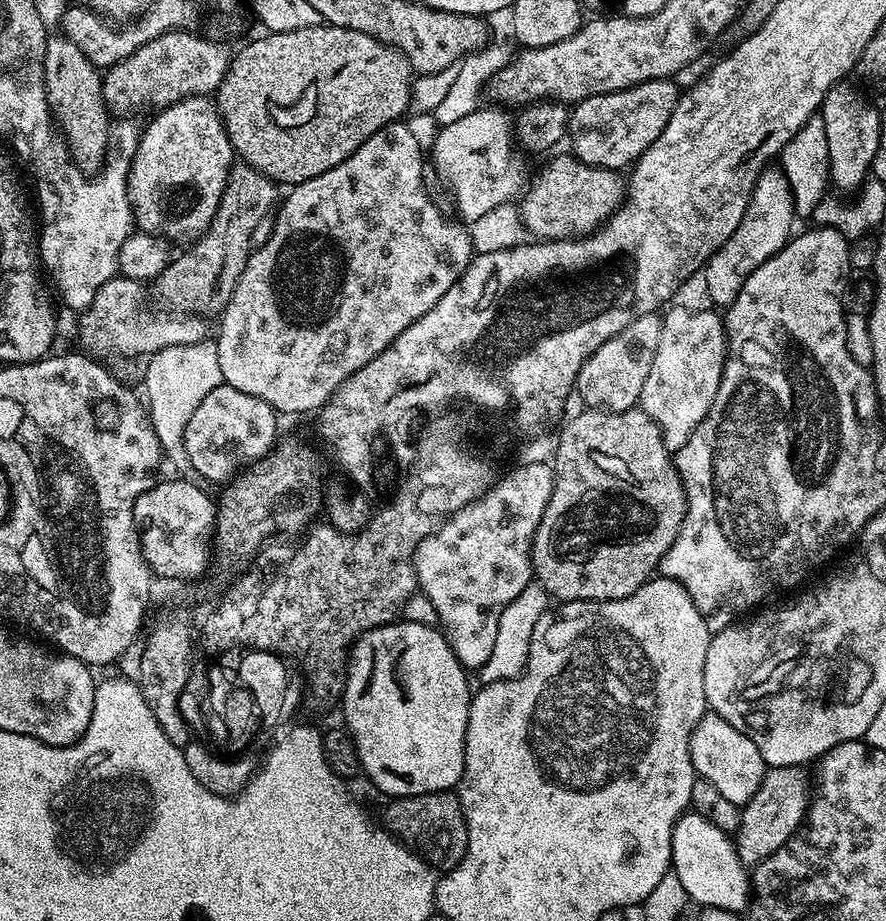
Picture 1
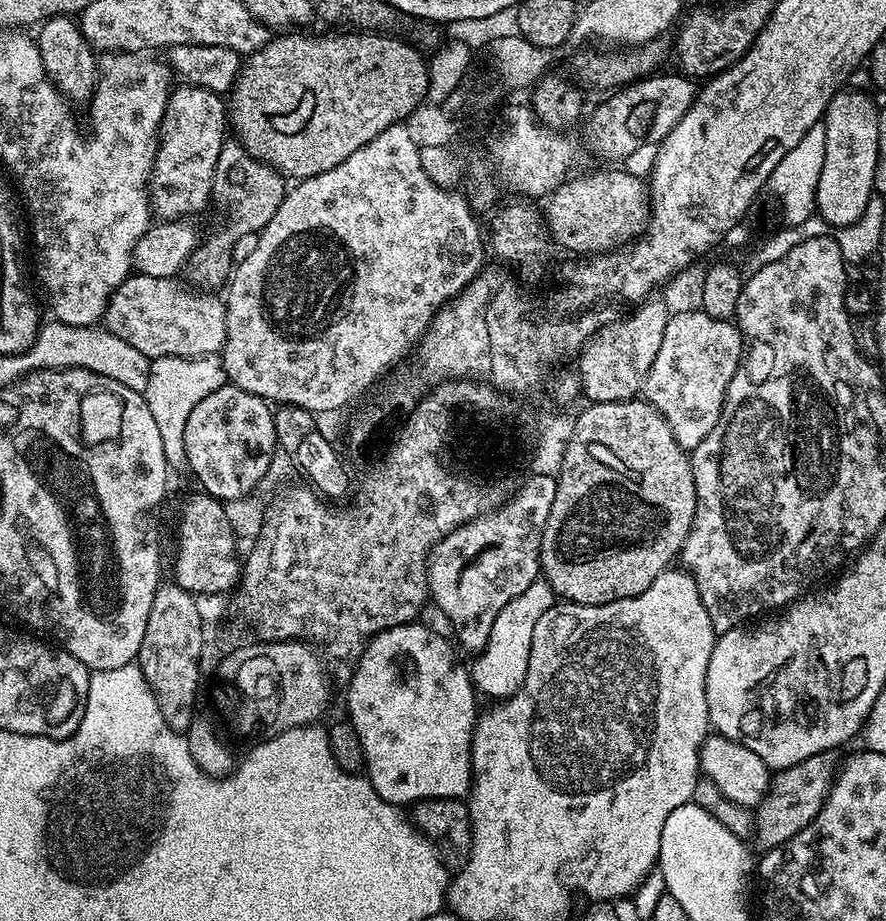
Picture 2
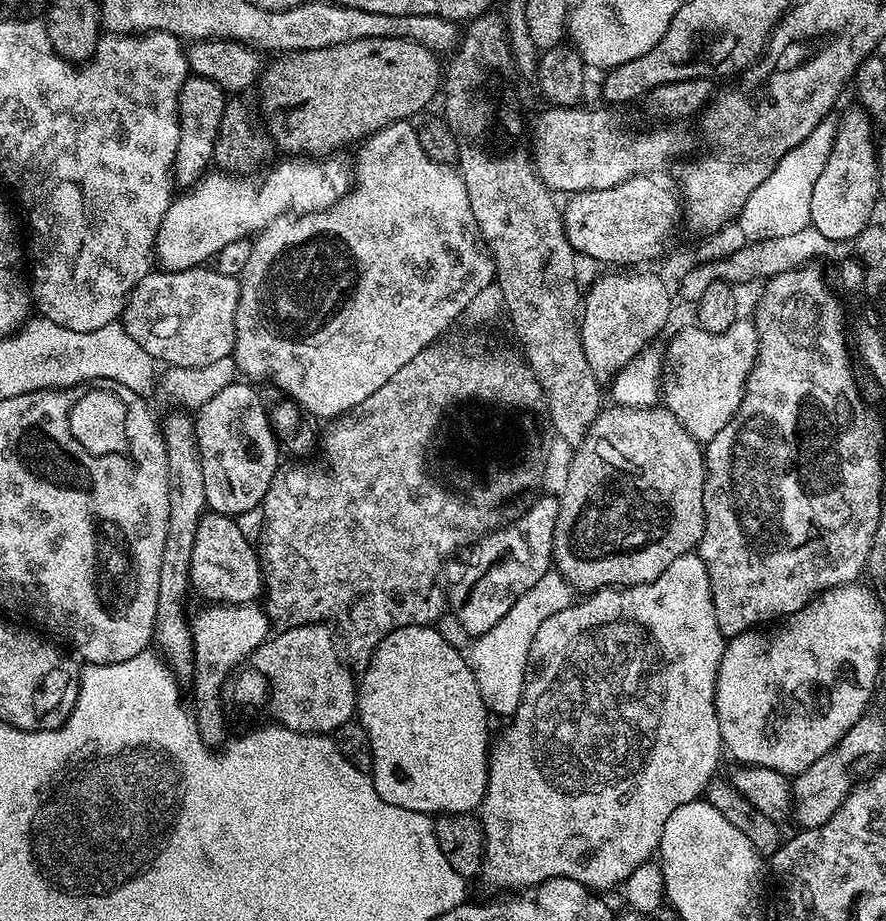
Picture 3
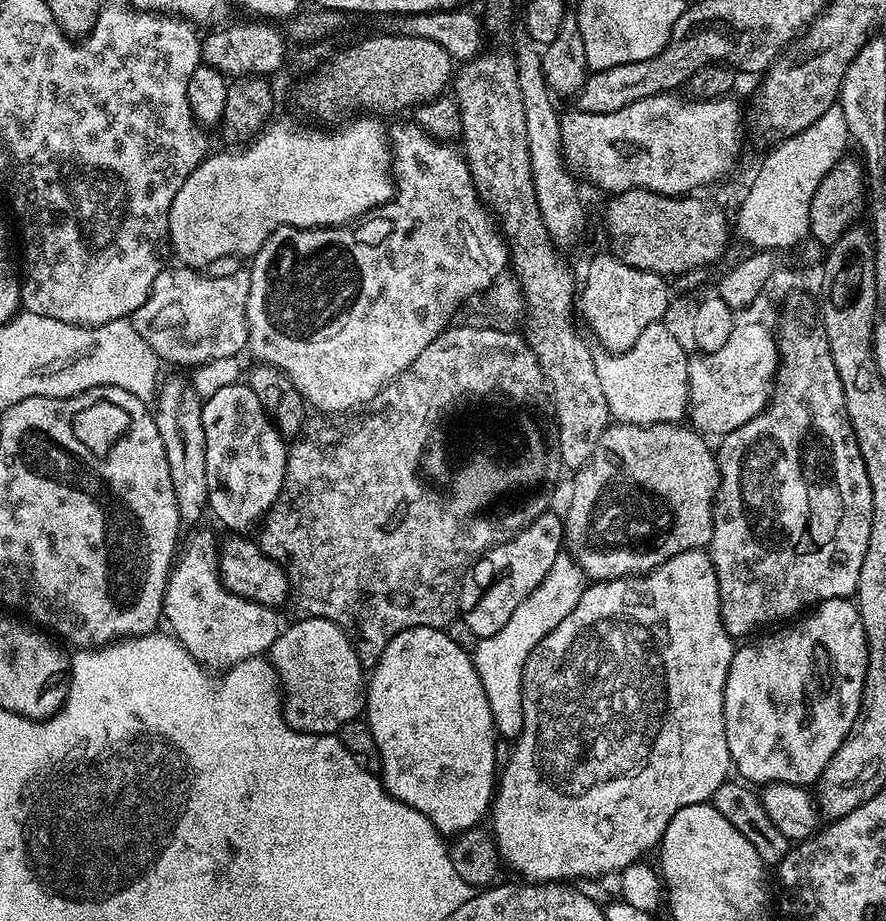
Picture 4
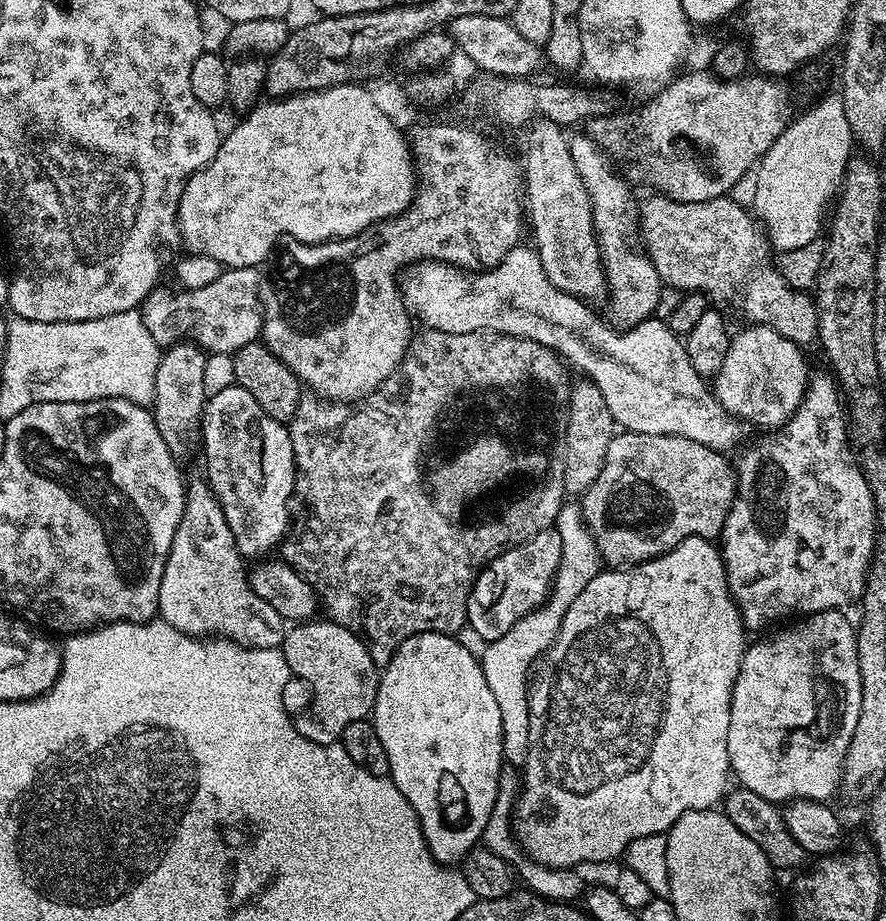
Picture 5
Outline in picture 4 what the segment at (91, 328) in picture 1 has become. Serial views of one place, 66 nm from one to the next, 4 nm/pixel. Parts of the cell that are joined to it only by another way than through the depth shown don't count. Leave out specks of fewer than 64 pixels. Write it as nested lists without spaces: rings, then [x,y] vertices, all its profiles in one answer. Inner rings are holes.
[[[187,266],[169,267],[154,278],[154,286],[130,317],[134,330],[150,342],[150,350],[160,357],[165,365],[190,364],[197,366],[214,362],[214,358],[239,357],[248,347],[248,323],[246,322],[246,304],[250,298],[250,278],[248,272],[229,270],[224,276],[210,276],[203,271]]]

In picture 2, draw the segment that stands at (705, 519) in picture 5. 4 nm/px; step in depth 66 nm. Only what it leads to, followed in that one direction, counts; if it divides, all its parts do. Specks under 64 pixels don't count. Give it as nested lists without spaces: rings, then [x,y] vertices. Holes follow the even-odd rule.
[[[643,398],[606,402],[605,404],[589,403],[588,408],[578,412],[576,424],[573,426],[571,438],[562,458],[559,475],[556,476],[556,493],[554,506],[550,506],[550,518],[546,518],[546,530],[542,532],[542,546],[540,547],[540,570],[543,579],[547,580],[561,601],[573,604],[605,604],[611,600],[621,600],[642,594],[658,578],[658,574],[667,572],[673,567],[679,557],[682,546],[692,529],[694,514],[696,513],[696,490],[694,488],[694,474],[689,453],[676,441],[666,418]]]

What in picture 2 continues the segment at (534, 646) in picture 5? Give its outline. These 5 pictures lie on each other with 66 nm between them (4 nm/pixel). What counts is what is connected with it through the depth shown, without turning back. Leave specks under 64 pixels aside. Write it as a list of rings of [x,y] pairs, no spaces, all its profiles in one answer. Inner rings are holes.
[[[537,578],[533,584],[526,586],[518,598],[510,598],[502,610],[498,610],[498,618],[494,618],[494,626],[490,626],[490,638],[486,646],[475,653],[473,664],[470,664],[472,687],[481,697],[493,696],[493,701],[508,699],[522,686],[526,678],[526,670],[530,662],[530,642],[534,642],[534,626],[538,618],[546,614],[558,597],[547,580]]]

